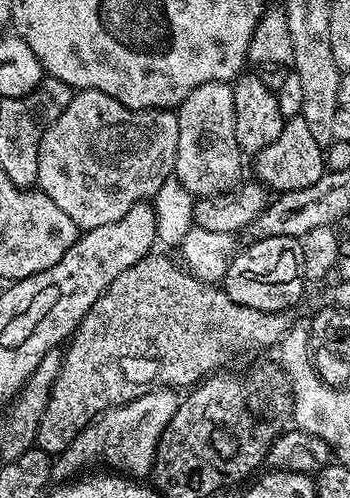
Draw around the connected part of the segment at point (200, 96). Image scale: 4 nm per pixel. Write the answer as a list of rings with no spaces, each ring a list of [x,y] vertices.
[[[230,83],[200,85],[176,109],[179,143],[174,174],[195,198],[219,195],[240,185],[244,154],[235,139],[234,92]]]

